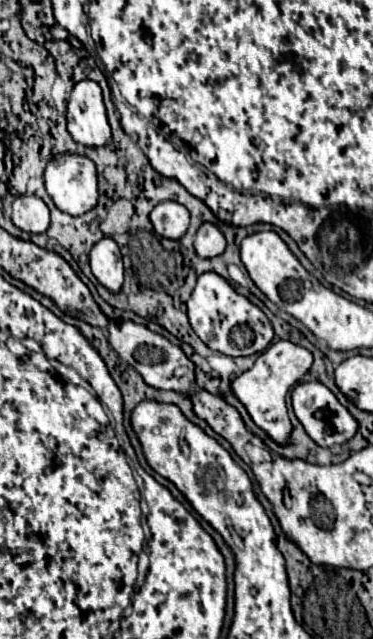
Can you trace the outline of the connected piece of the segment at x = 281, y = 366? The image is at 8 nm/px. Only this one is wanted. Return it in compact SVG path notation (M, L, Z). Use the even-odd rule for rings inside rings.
M276 341L270 343L268 349L264 349L254 367L244 371L240 377L232 381L234 395L244 403L250 417L258 427L262 427L276 443L286 443L292 425L286 411L286 393L290 391L296 381L300 381L312 365L312 353L300 345L294 345L292 341Z

